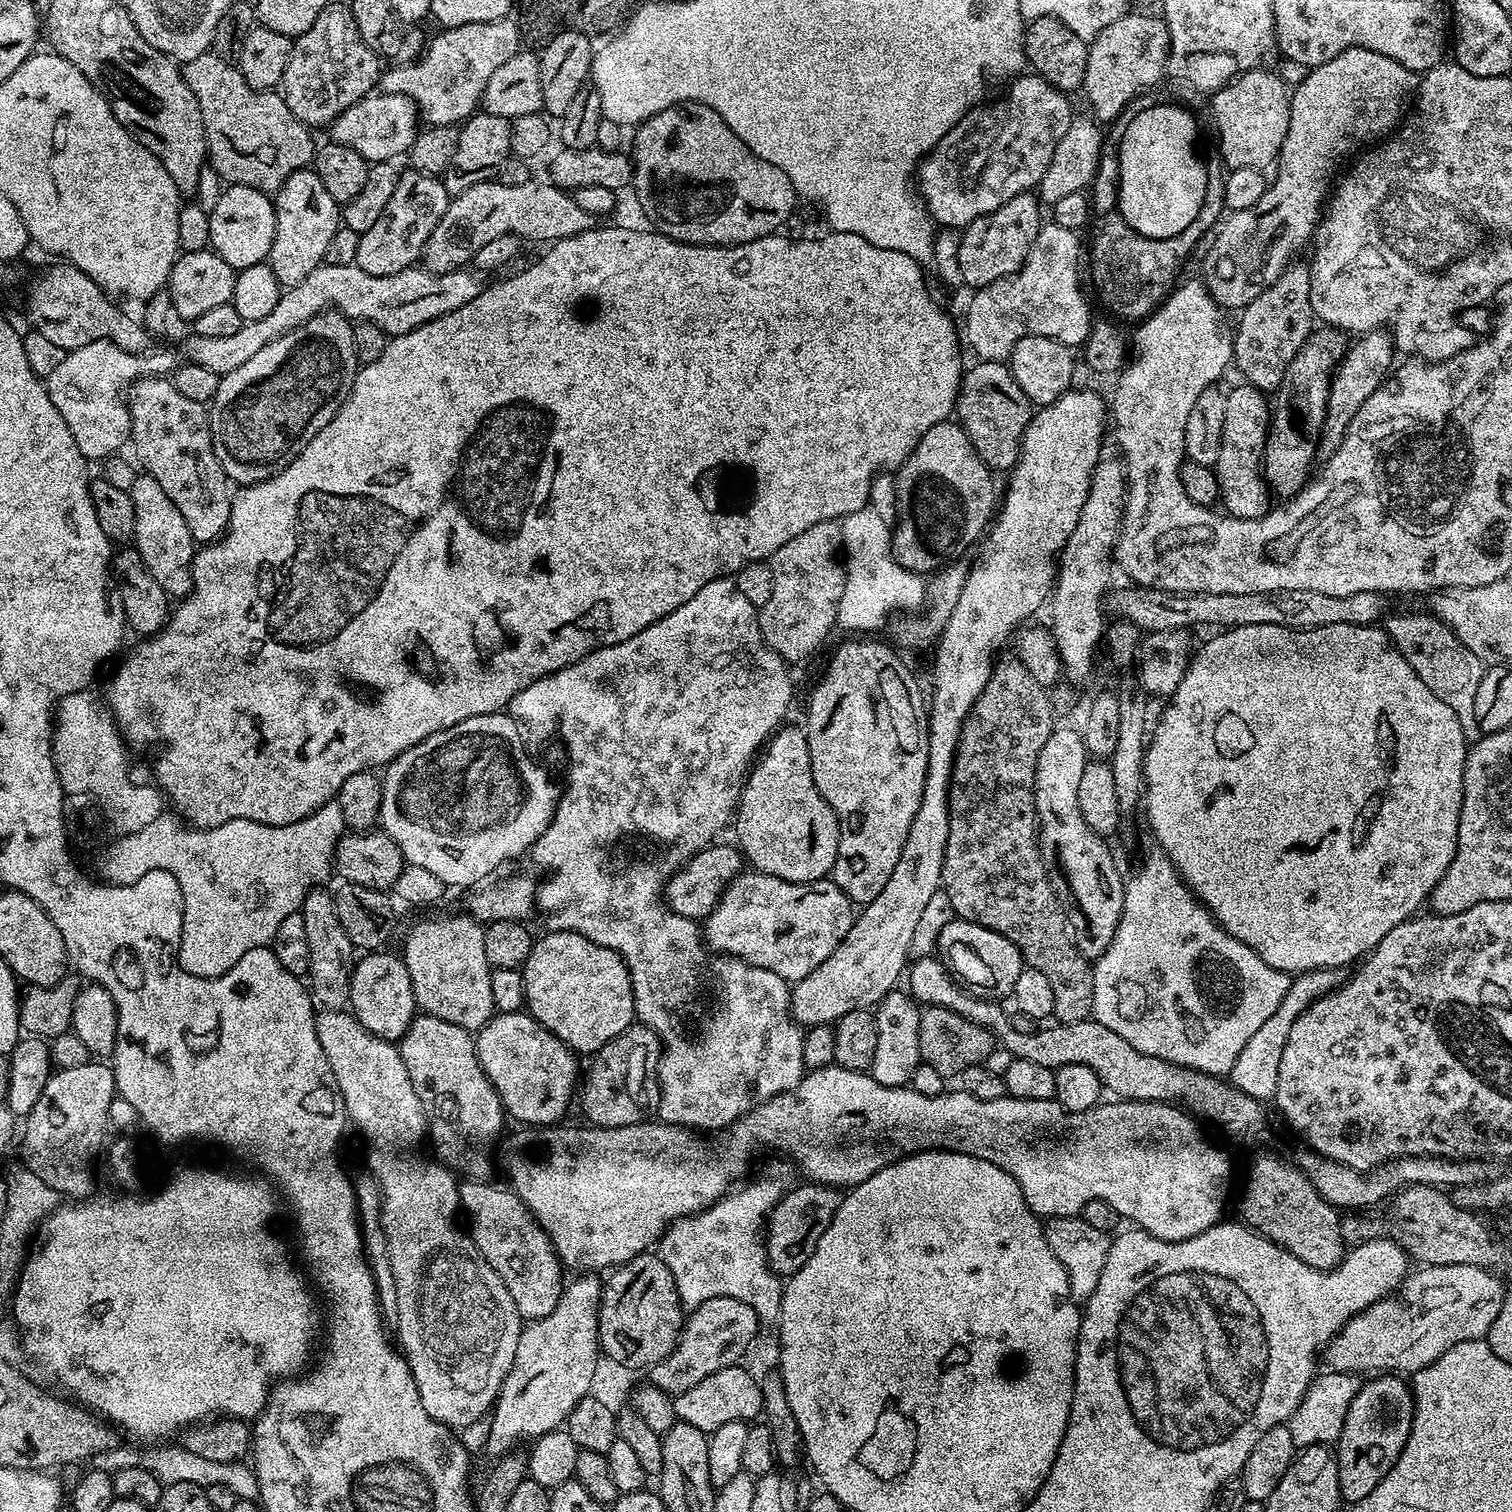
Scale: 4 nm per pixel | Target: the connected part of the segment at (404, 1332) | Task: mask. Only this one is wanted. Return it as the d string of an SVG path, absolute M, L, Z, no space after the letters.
M324 1010L317 1015L316 1029L318 1040L322 1042L322 1050L330 1062L330 1070L334 1070L334 1078L338 1082L338 1090L344 1099L344 1110L349 1121L356 1123L358 1131L364 1135L364 1144L368 1147L367 1171L376 1179L376 1185L384 1195L382 1198L382 1226L386 1230L386 1242L390 1242L390 1266L394 1270L394 1286L398 1286L398 1318L395 1327L400 1327L399 1347L406 1357L414 1382L418 1386L418 1394L422 1398L422 1407L426 1414L438 1422L442 1422L447 1428L461 1430L476 1424L480 1419L483 1421L489 1415L490 1409L496 1403L496 1397L500 1394L500 1387L510 1374L510 1366L514 1366L514 1354L518 1354L518 1338L522 1331L522 1317L520 1311L514 1306L514 1298L510 1298L510 1290L498 1278L498 1274L482 1258L482 1254L476 1249L471 1235L456 1221L456 1212L461 1211L460 1190L455 1175L445 1165L435 1159L424 1157L424 1144L426 1148L426 1137L428 1136L428 1123L422 1110L422 1102L418 1102L418 1094L414 1094L414 1082L410 1082L410 1074L406 1074L406 1062L402 1062L402 1054L399 1047L393 1041L383 1040L370 1030L366 1030L348 1010Z

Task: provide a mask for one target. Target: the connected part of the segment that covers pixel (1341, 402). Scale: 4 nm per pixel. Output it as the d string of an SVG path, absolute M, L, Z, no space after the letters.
M1377 330L1365 332L1359 337L1356 345L1349 347L1344 353L1333 377L1332 389L1328 391L1328 413L1324 415L1324 429L1320 431L1320 443L1318 452L1321 457L1333 456L1362 402L1370 398L1385 383L1384 375L1391 373L1394 368L1392 364L1392 352L1394 353L1394 337L1391 331Z

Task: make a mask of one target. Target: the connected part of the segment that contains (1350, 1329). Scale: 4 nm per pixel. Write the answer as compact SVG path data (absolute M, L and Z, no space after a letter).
M1429 1264L1417 1267L1404 1277L1398 1294L1374 1302L1357 1316L1352 1316L1350 1322L1346 1322L1346 1326L1328 1343L1328 1347L1323 1349L1322 1356L1328 1359L1327 1367L1333 1372L1355 1374L1372 1374L1377 1370L1387 1370L1392 1374L1411 1374L1442 1358L1442 1354L1446 1354L1450 1346L1458 1346L1458 1342L1485 1339L1490 1326L1494 1326L1494 1318L1498 1318L1498 1310L1502 1310L1506 1291L1505 1285L1500 1285L1496 1276L1499 1275L1478 1266Z

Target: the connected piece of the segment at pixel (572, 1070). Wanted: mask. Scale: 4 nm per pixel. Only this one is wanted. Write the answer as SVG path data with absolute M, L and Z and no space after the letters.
M527 1011L523 1012L496 1012L488 1021L485 1028L480 1029L474 1036L478 1062L490 1078L498 1098L504 1104L504 1111L509 1117L521 1120L524 1124L532 1126L556 1126L568 1112L568 1107L573 1107L574 1097L578 1092L578 1081L582 1076L582 1067L578 1061L577 1053L568 1048L546 1026L542 1026Z

